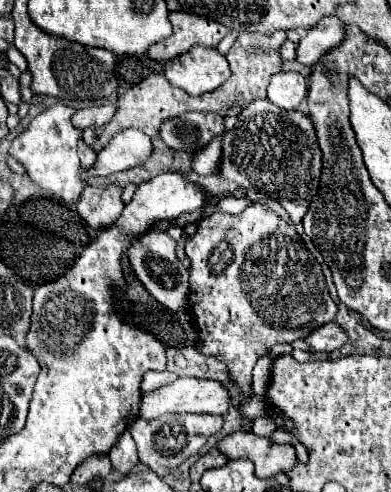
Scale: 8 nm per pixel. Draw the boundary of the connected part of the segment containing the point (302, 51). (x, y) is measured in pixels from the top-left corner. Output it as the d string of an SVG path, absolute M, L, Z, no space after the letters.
M328 16L320 20L316 28L310 28L300 38L296 46L296 60L304 66L312 66L320 60L320 56L324 56L324 52L328 52L342 40L344 40L344 24L338 18Z

